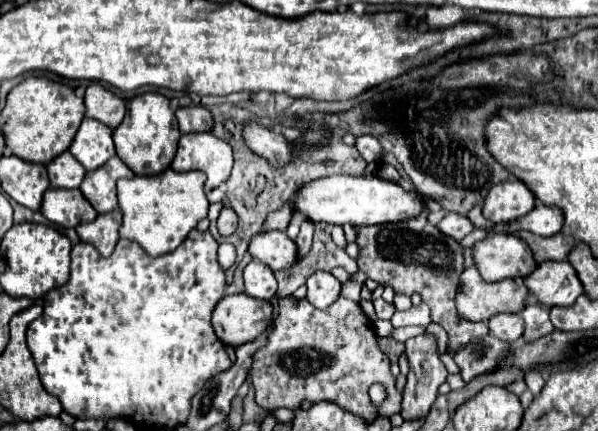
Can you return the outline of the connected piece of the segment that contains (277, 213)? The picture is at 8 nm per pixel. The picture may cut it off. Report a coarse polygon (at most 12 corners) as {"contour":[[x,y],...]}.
{"contour":[[284,202],[266,216],[262,232],[284,232],[294,212],[292,202]]}

